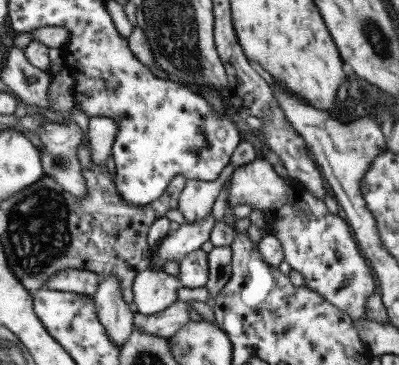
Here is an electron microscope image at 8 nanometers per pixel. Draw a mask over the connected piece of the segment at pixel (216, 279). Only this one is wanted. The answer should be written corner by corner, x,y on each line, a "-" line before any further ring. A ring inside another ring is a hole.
214,246
209,253
206,254
208,262
208,279
204,284
205,290
209,294
210,300
214,300
214,296
219,294
223,285
228,281
231,274
230,246

